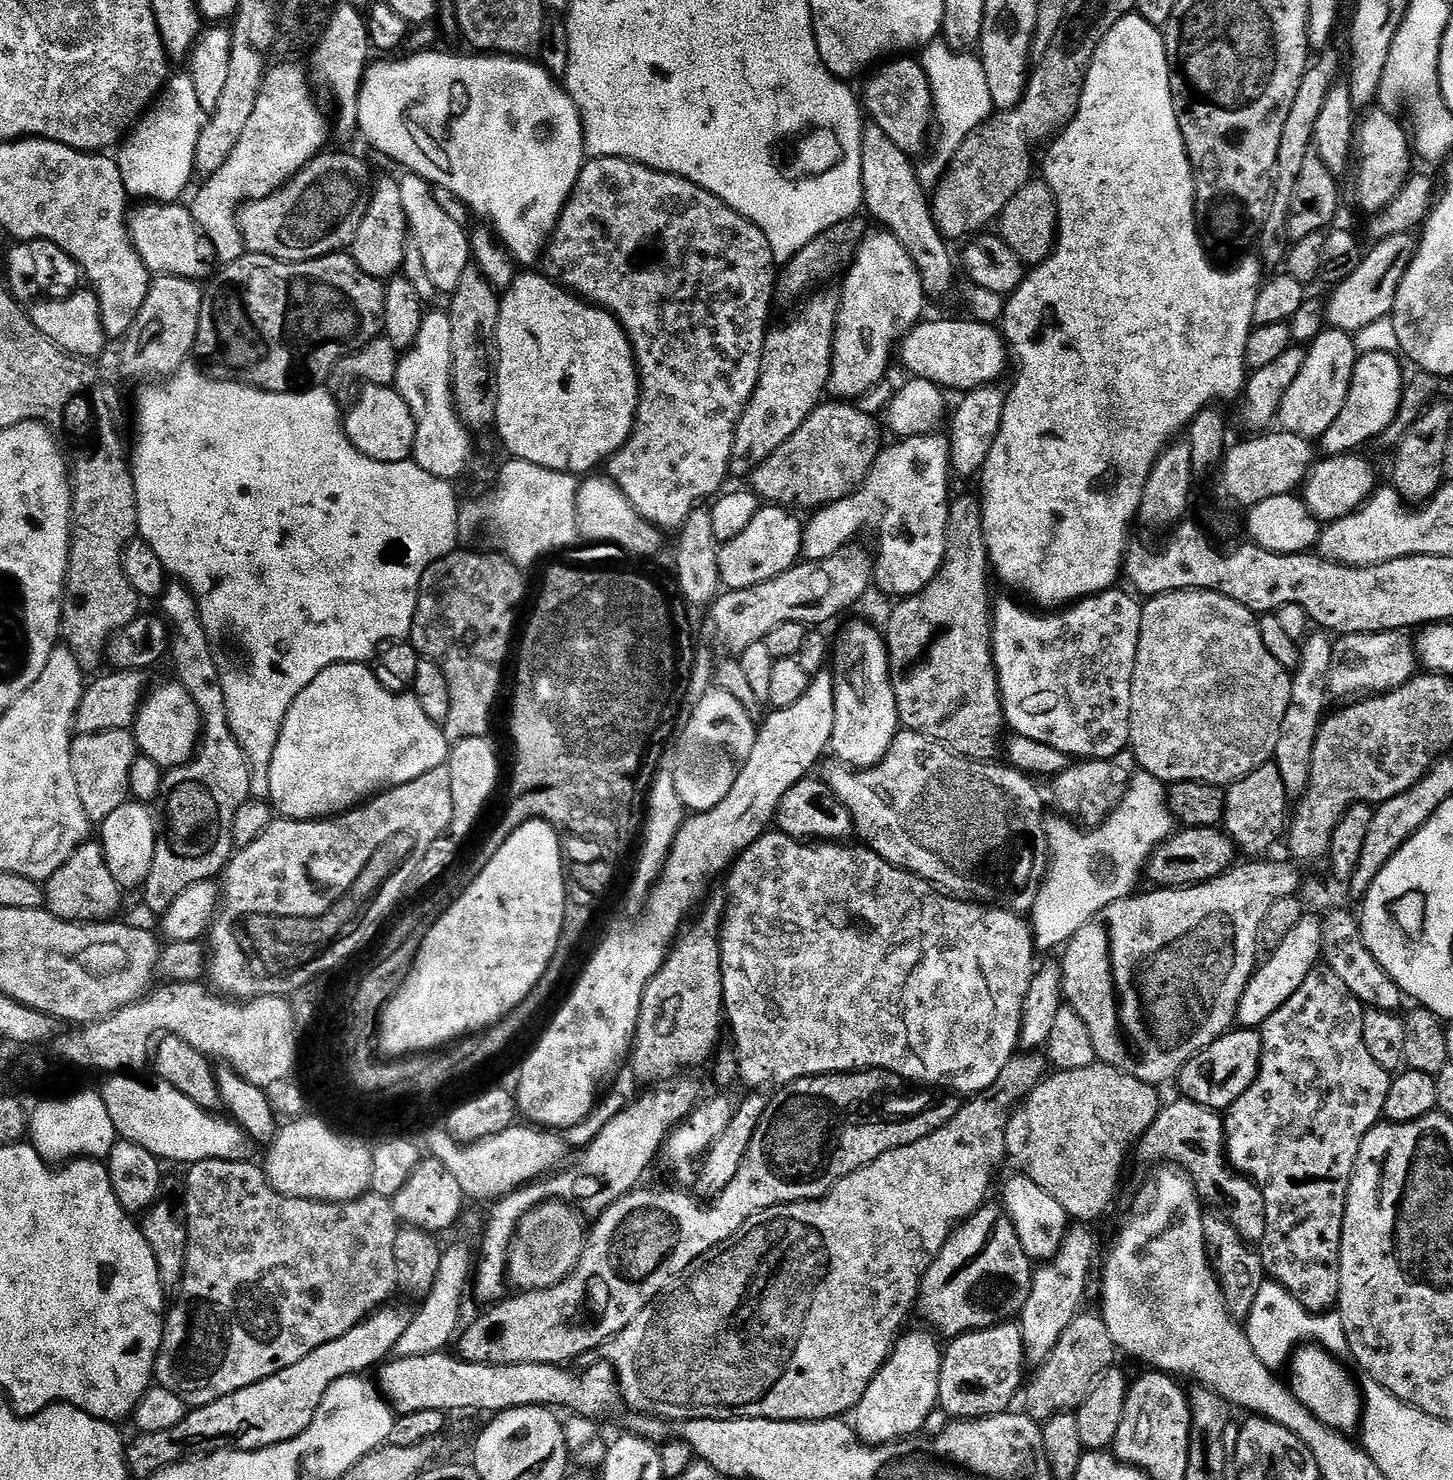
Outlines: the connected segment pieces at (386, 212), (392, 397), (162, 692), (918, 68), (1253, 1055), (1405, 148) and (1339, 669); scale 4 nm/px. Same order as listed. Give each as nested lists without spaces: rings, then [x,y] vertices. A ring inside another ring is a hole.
[[[394,175],[384,176],[375,181],[374,187],[370,192],[368,209],[362,218],[362,226],[358,226],[358,234],[354,234],[350,245],[351,256],[366,274],[377,278],[391,278],[401,271],[404,267],[404,255],[410,247],[410,229],[406,210],[402,206],[402,192],[400,190],[400,181]]]
[[[365,384],[355,397],[354,403],[343,413],[344,433],[350,442],[366,458],[374,458],[378,462],[402,462],[412,456],[412,447],[416,441],[416,420],[410,414],[410,408],[400,397],[395,387],[386,384]]]
[[[178,682],[164,684],[147,693],[136,715],[136,747],[146,758],[154,758],[161,770],[176,768],[192,759],[200,742],[200,711],[190,694]]]
[[[892,58],[881,63],[876,70],[864,88],[864,96],[862,92],[863,111],[870,117],[871,123],[886,130],[894,146],[906,153],[916,154],[928,136],[928,127],[931,129],[934,124],[931,88],[921,61],[916,58]]]
[[[1237,1027],[1235,1030],[1229,1030],[1223,1036],[1212,1043],[1208,1048],[1201,1050],[1197,1056],[1192,1057],[1187,1064],[1184,1065],[1184,1071],[1178,1077],[1178,1085],[1182,1091],[1183,1099],[1193,1100],[1207,1108],[1217,1110],[1226,1110],[1238,1098],[1242,1098],[1242,1094],[1246,1094],[1249,1086],[1255,1082],[1256,1075],[1260,1069],[1260,1059],[1262,1058],[1262,1038],[1259,1031],[1251,1028]]]
[[[1380,106],[1373,107],[1371,110],[1365,111],[1359,121],[1354,152],[1358,160],[1360,156],[1360,169],[1356,172],[1356,198],[1360,202],[1360,208],[1362,211],[1368,212],[1367,214],[1381,212],[1402,191],[1410,173],[1413,171],[1414,152],[1410,147],[1409,133],[1405,130],[1405,127],[1403,130],[1399,122],[1390,113],[1383,112]]]
[[[1407,631],[1359,632],[1340,636],[1332,645],[1328,691],[1335,699],[1337,696],[1340,702],[1349,698],[1364,698],[1369,694],[1392,692],[1401,688],[1417,675],[1417,672],[1416,646],[1413,637]]]

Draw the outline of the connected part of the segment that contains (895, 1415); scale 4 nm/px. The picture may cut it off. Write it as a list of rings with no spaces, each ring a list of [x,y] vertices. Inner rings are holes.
[[[908,1332],[897,1339],[887,1362],[870,1382],[854,1409],[856,1435],[866,1444],[890,1444],[912,1438],[923,1429],[926,1418],[937,1409],[940,1402],[940,1365],[942,1344],[937,1333]],[[937,1340],[937,1341],[936,1341]],[[917,1431],[917,1432],[916,1432]]]

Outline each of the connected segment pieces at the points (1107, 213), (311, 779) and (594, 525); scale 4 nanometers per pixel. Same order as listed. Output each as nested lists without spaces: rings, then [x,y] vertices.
[[[1129,14],[1123,16],[1122,19],[1113,26],[1102,38],[1102,42],[1098,46],[1098,50],[1094,54],[1094,58],[1088,67],[1088,73],[1084,79],[1084,89],[1082,90],[1082,98],[1078,110],[1074,114],[1074,118],[1068,123],[1068,127],[1063,132],[1059,133],[1051,141],[1052,149],[1048,152],[1048,157],[1044,160],[1044,172],[1042,178],[1050,186],[1050,190],[1056,199],[1056,243],[1052,246],[1052,253],[1043,260],[1041,264],[1035,265],[1025,275],[1021,285],[1007,297],[1004,305],[1004,315],[1002,319],[1002,335],[1011,351],[1020,355],[1020,373],[1016,376],[1016,385],[1011,389],[1007,389],[1004,397],[1004,409],[1002,410],[1002,422],[998,434],[994,438],[994,446],[990,446],[990,454],[986,458],[982,471],[979,473],[978,481],[980,480],[980,489],[978,495],[984,505],[982,510],[982,522],[984,523],[984,537],[986,538],[986,546],[988,547],[988,562],[993,573],[996,572],[1009,584],[1012,588],[1017,588],[1024,596],[1029,596],[1033,600],[1031,603],[1040,610],[1060,610],[1065,606],[1071,606],[1077,600],[1085,600],[1087,596],[1096,596],[1099,592],[1107,592],[1117,587],[1116,579],[1119,581],[1122,576],[1124,566],[1124,553],[1130,547],[1128,541],[1128,523],[1131,520],[1137,519],[1140,503],[1142,502],[1142,494],[1146,490],[1146,478],[1150,478],[1150,470],[1155,466],[1156,460],[1160,457],[1161,452],[1173,443],[1176,436],[1185,431],[1188,425],[1191,424],[1197,414],[1202,409],[1215,405],[1216,400],[1232,400],[1244,391],[1246,383],[1246,365],[1244,355],[1246,354],[1246,342],[1250,338],[1253,330],[1252,319],[1254,318],[1254,302],[1260,293],[1260,285],[1262,283],[1262,275],[1260,276],[1260,268],[1262,264],[1255,255],[1248,256],[1245,260],[1237,262],[1233,268],[1215,268],[1208,261],[1210,257],[1209,249],[1206,247],[1201,235],[1199,227],[1196,223],[1196,183],[1194,182],[1194,174],[1192,173],[1192,163],[1188,157],[1188,151],[1184,145],[1184,135],[1178,126],[1178,118],[1174,110],[1174,102],[1172,101],[1172,91],[1170,90],[1170,66],[1166,58],[1166,46],[1164,45],[1164,37],[1161,29],[1155,24],[1146,22],[1146,18],[1142,18],[1138,14]]]
[[[367,663],[335,664],[322,670],[322,674],[294,698],[282,722],[270,762],[268,800],[283,819],[327,820],[381,792],[414,782],[414,778],[422,778],[422,774],[435,768],[445,767],[449,751],[450,741],[444,736],[443,727],[426,718],[415,696],[386,690]]]
[[[592,474],[583,481],[576,499],[576,517],[578,530],[583,539],[593,540],[596,544],[617,544],[636,556],[652,556],[660,548],[661,529],[646,522],[634,510],[634,506],[622,494],[618,485],[600,474]]]

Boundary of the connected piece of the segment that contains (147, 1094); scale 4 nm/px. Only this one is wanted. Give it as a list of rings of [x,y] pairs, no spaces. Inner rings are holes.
[[[109,1075],[104,1088],[99,1089],[100,1097],[110,1110],[110,1122],[114,1122],[119,1139],[134,1142],[142,1146],[142,1150],[150,1150],[150,1154],[162,1162],[173,1160],[183,1166],[203,1160],[248,1162],[253,1159],[252,1155],[258,1151],[257,1142],[235,1120],[198,1106],[198,1102],[186,1098],[186,1094],[174,1090],[174,1086],[164,1080],[139,1080],[136,1076],[139,1075]]]

